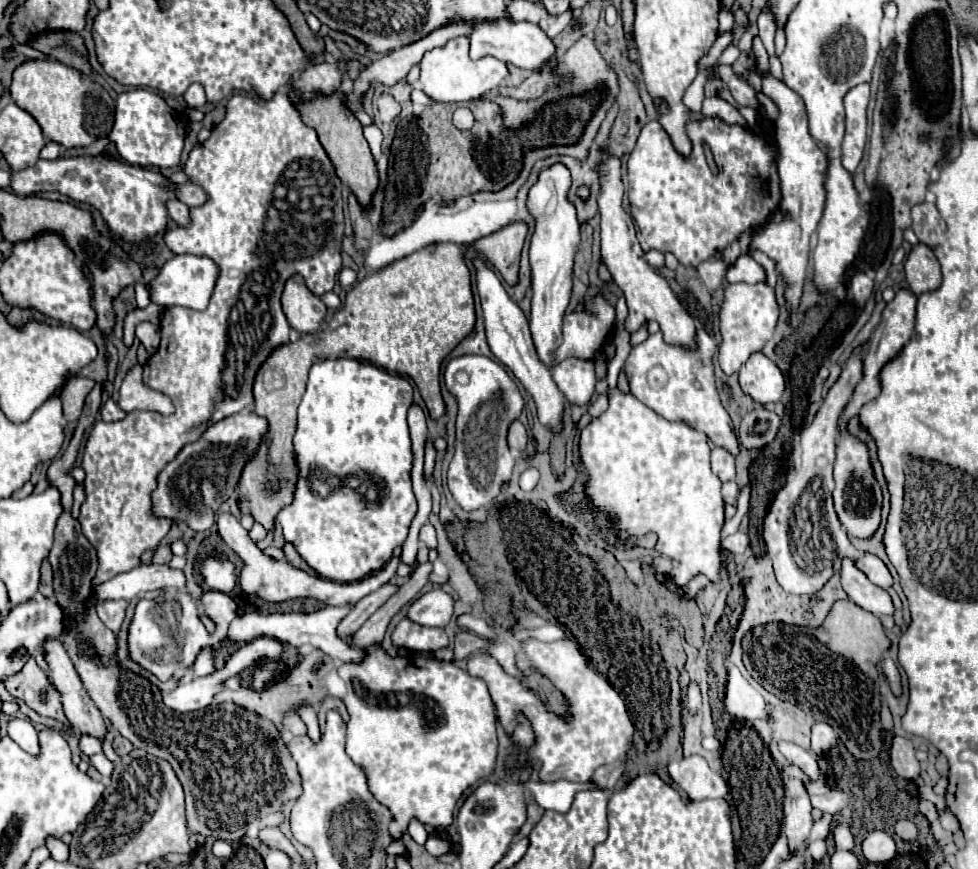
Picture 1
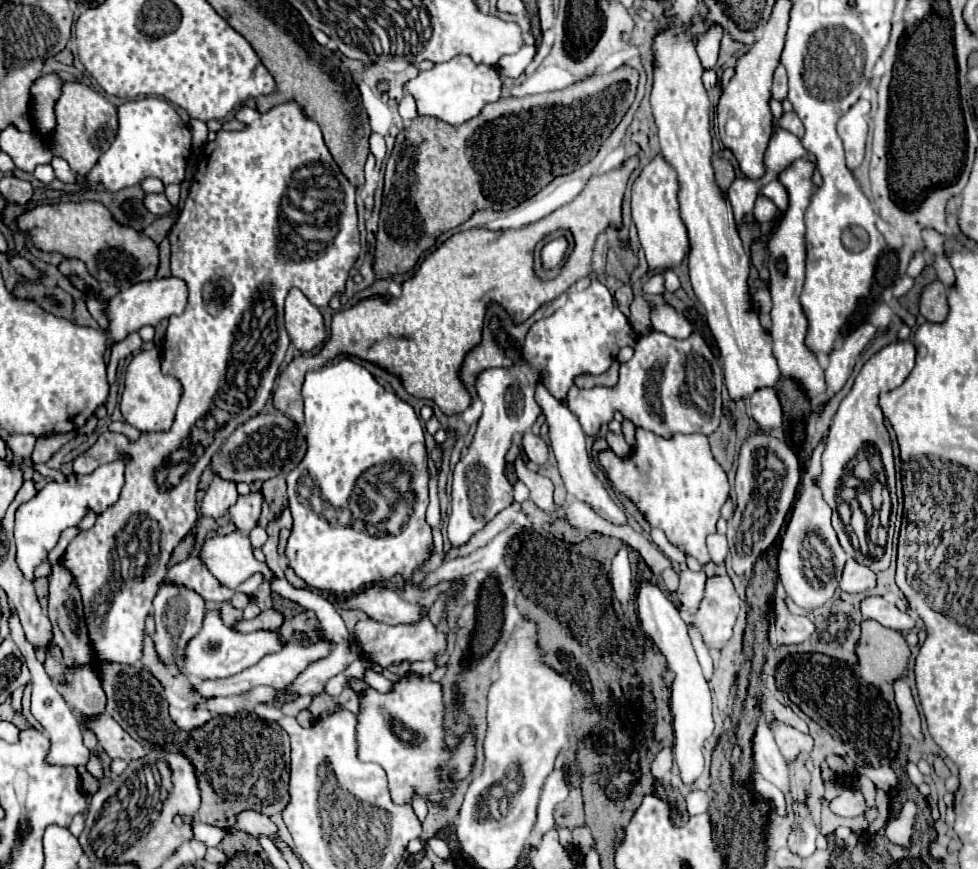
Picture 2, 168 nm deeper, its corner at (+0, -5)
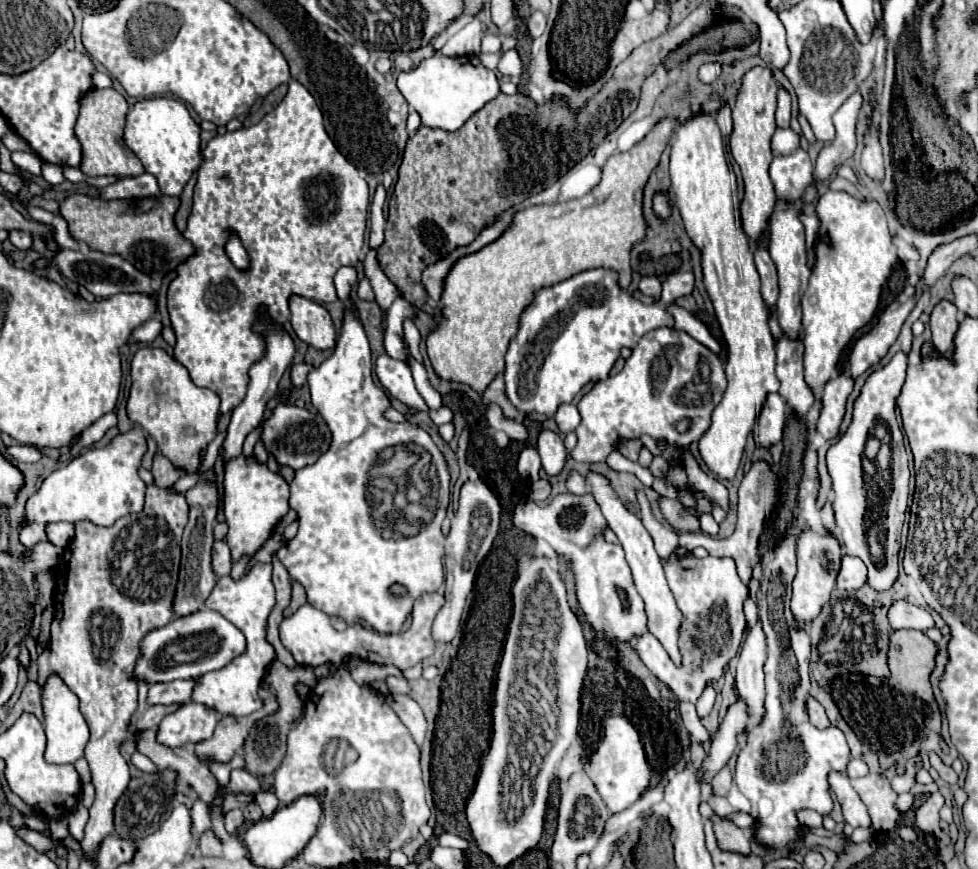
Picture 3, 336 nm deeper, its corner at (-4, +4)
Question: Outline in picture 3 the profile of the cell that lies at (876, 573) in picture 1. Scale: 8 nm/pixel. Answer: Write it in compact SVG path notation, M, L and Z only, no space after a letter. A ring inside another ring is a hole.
M843 556L841 560L841 570L837 576L837 588L839 590L857 590L867 582L867 568L859 558L853 556Z

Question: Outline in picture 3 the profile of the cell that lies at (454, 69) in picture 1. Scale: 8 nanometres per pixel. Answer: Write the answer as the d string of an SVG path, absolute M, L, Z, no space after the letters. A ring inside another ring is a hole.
M435 54L423 60L415 70L401 72L397 86L409 106L419 112L423 126L441 128L447 132L459 130L477 110L497 98L499 82L493 70L487 70L475 58L449 58Z

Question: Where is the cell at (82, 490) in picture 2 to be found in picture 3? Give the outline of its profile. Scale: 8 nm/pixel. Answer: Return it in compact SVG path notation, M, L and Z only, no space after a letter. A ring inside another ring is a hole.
M135 426L125 434L117 434L103 448L91 448L85 454L73 458L63 468L49 474L39 492L27 500L27 520L29 524L21 530L19 542L23 546L33 546L47 540L45 526L59 520L89 520L97 526L111 526L115 520L143 510L145 482L139 478L141 460L147 452L147 436Z

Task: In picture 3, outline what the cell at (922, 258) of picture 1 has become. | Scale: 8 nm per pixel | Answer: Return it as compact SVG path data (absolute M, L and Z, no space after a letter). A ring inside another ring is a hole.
M939 302L931 314L931 332L933 332L933 344L939 354L947 354L953 350L953 338L959 328L957 320L957 308L951 302Z

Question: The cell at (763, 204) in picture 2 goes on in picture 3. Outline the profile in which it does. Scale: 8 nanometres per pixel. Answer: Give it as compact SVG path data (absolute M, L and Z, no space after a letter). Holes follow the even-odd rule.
M755 66L749 70L743 78L741 92L737 96L737 104L733 108L733 134L729 140L731 154L735 162L741 168L743 182L745 182L745 196L739 204L739 214L741 214L741 226L743 232L747 234L751 246L755 246L761 238L763 232L769 226L769 216L775 206L775 188L769 178L769 164L773 160L771 154L771 136L775 132L775 110L777 110L777 82L775 76L769 68Z

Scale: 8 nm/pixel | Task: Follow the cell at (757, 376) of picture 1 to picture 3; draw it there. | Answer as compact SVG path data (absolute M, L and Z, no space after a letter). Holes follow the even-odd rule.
M769 394L763 406L763 412L757 420L757 428L753 430L755 444L763 448L771 448L783 438L785 428L785 402L779 394Z

